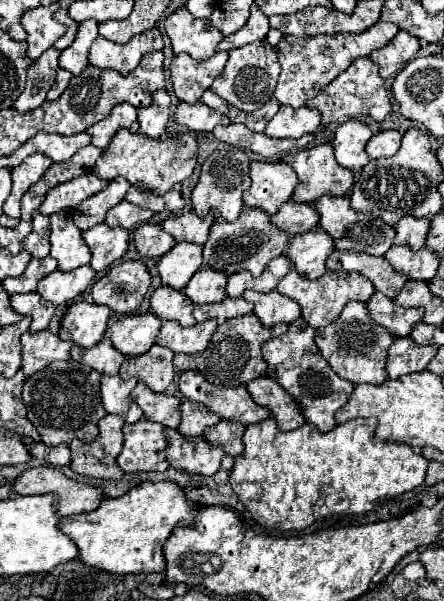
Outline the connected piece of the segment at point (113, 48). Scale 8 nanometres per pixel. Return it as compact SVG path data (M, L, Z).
M154 27L148 29L146 33L140 33L138 37L132 37L126 45L118 45L104 37L96 37L96 41L90 47L88 59L94 67L114 69L122 75L128 75L132 69L138 67L144 53L158 49L162 49L162 35Z

